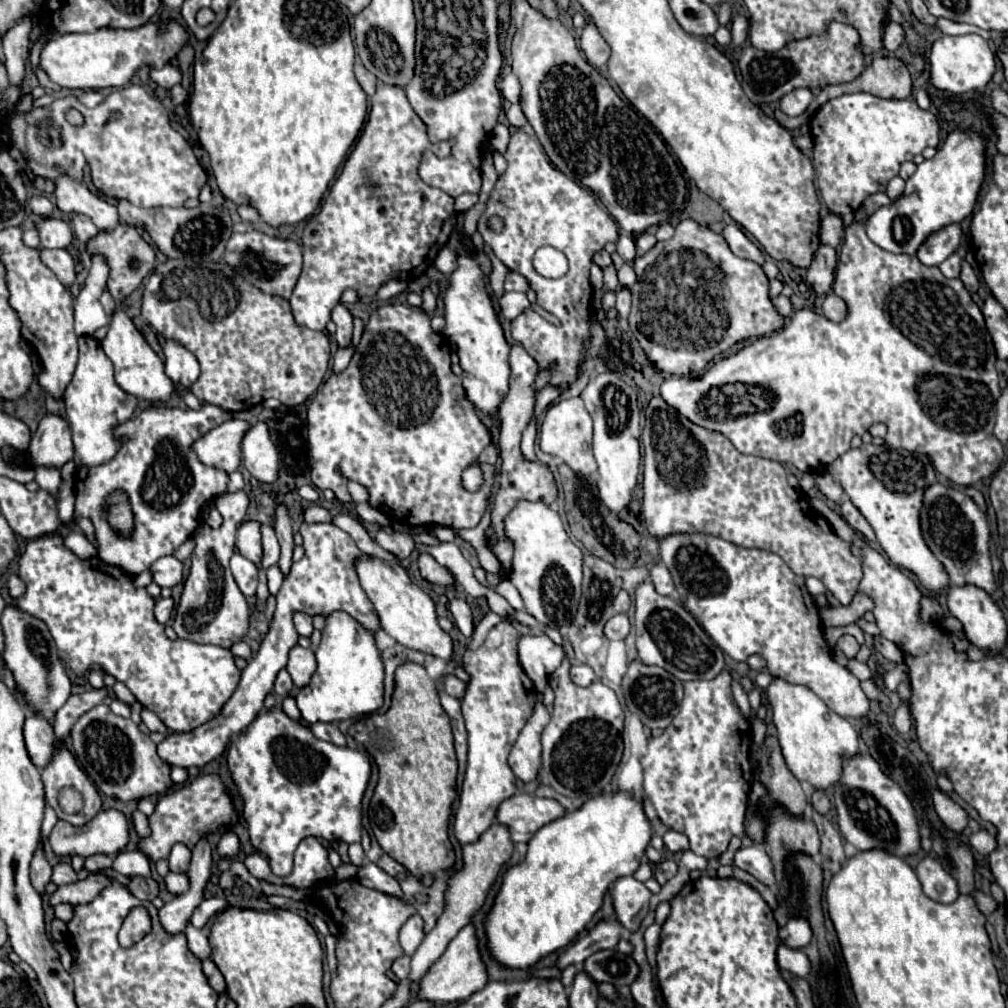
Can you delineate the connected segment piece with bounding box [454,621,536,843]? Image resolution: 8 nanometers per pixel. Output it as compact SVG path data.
M500 621L498 625L494 625L490 629L486 641L474 651L468 649L462 659L464 669L470 673L472 679L470 679L466 695L462 699L462 713L464 713L464 721L466 721L466 729L468 729L468 767L466 767L466 777L462 783L460 807L454 817L454 835L460 843L474 843L494 823L498 805L516 793L516 785L514 785L516 777L512 773L512 769L508 767L508 755L510 755L510 749L512 749L520 729L530 719L534 703L536 703L534 683L526 677L526 673L518 661L518 639L520 639L518 629L506 621Z

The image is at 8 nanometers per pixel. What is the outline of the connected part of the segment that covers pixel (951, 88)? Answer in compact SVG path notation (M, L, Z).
M942 35L938 41L934 41L928 61L930 61L932 85L936 89L942 89L954 95L968 93L974 89L984 89L996 73L994 53L990 51L988 41L982 39L980 35L960 35L960 37Z

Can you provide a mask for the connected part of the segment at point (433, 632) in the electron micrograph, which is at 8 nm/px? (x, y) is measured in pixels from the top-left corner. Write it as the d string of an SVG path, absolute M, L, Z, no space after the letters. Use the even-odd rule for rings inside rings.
M370 557L366 561L356 563L356 573L360 577L360 585L370 597L382 629L394 637L400 645L422 651L434 657L440 657L448 661L452 657L452 639L442 627L438 625L438 613L436 613L436 603L432 597L422 591L418 585L414 585L408 577L408 573L400 565L390 565L378 557Z

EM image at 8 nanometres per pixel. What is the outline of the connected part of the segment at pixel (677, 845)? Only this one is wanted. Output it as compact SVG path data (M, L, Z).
M666 831L664 833L664 845L666 845L666 849L668 851L672 851L672 853L676 853L676 851L686 851L688 849L688 837L686 835L682 835L682 833L678 833L678 831Z

